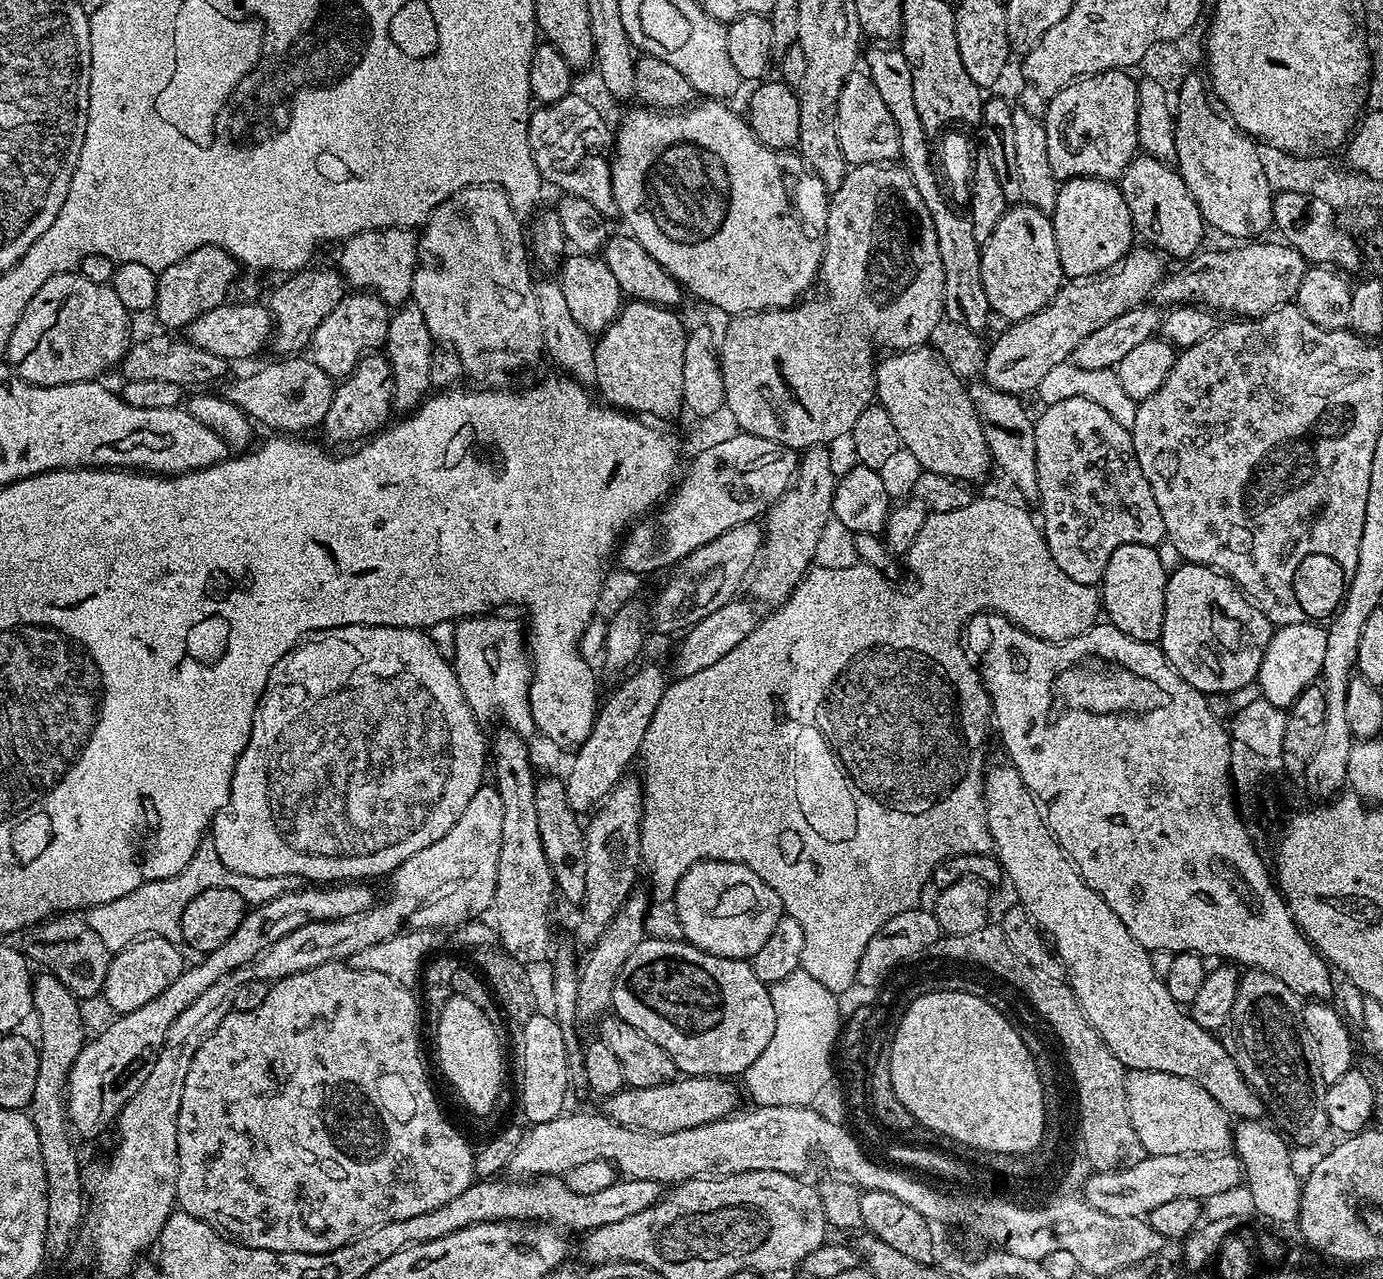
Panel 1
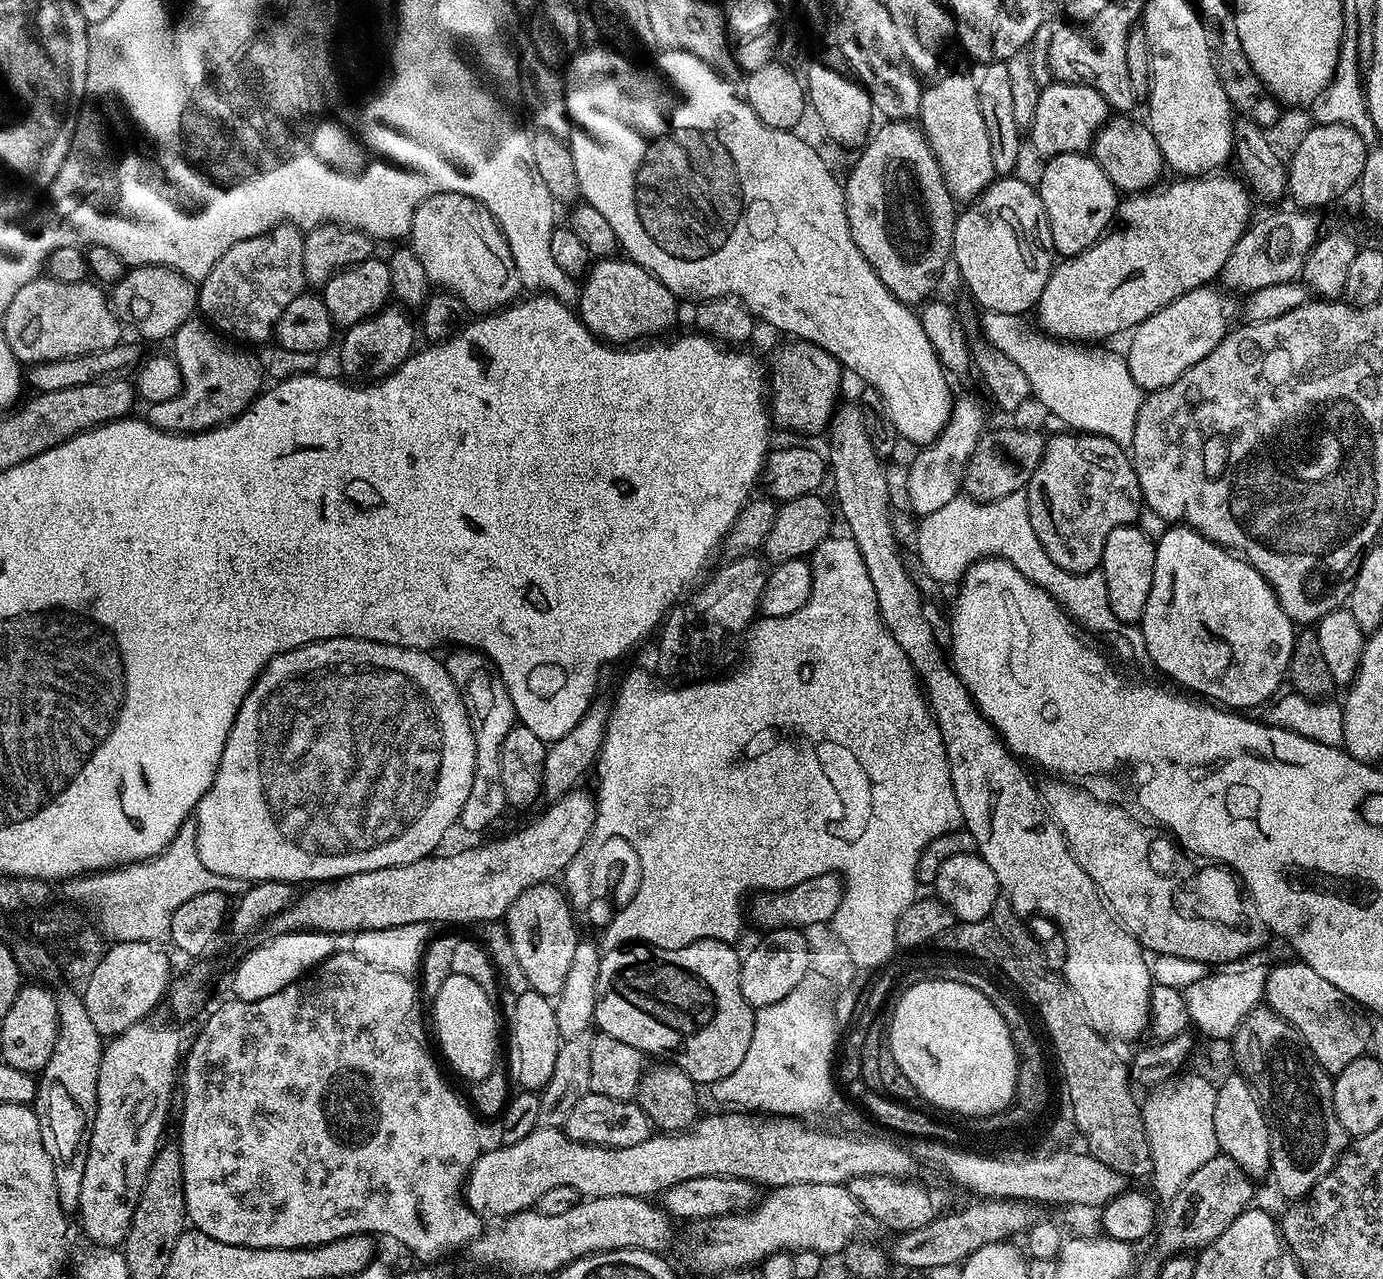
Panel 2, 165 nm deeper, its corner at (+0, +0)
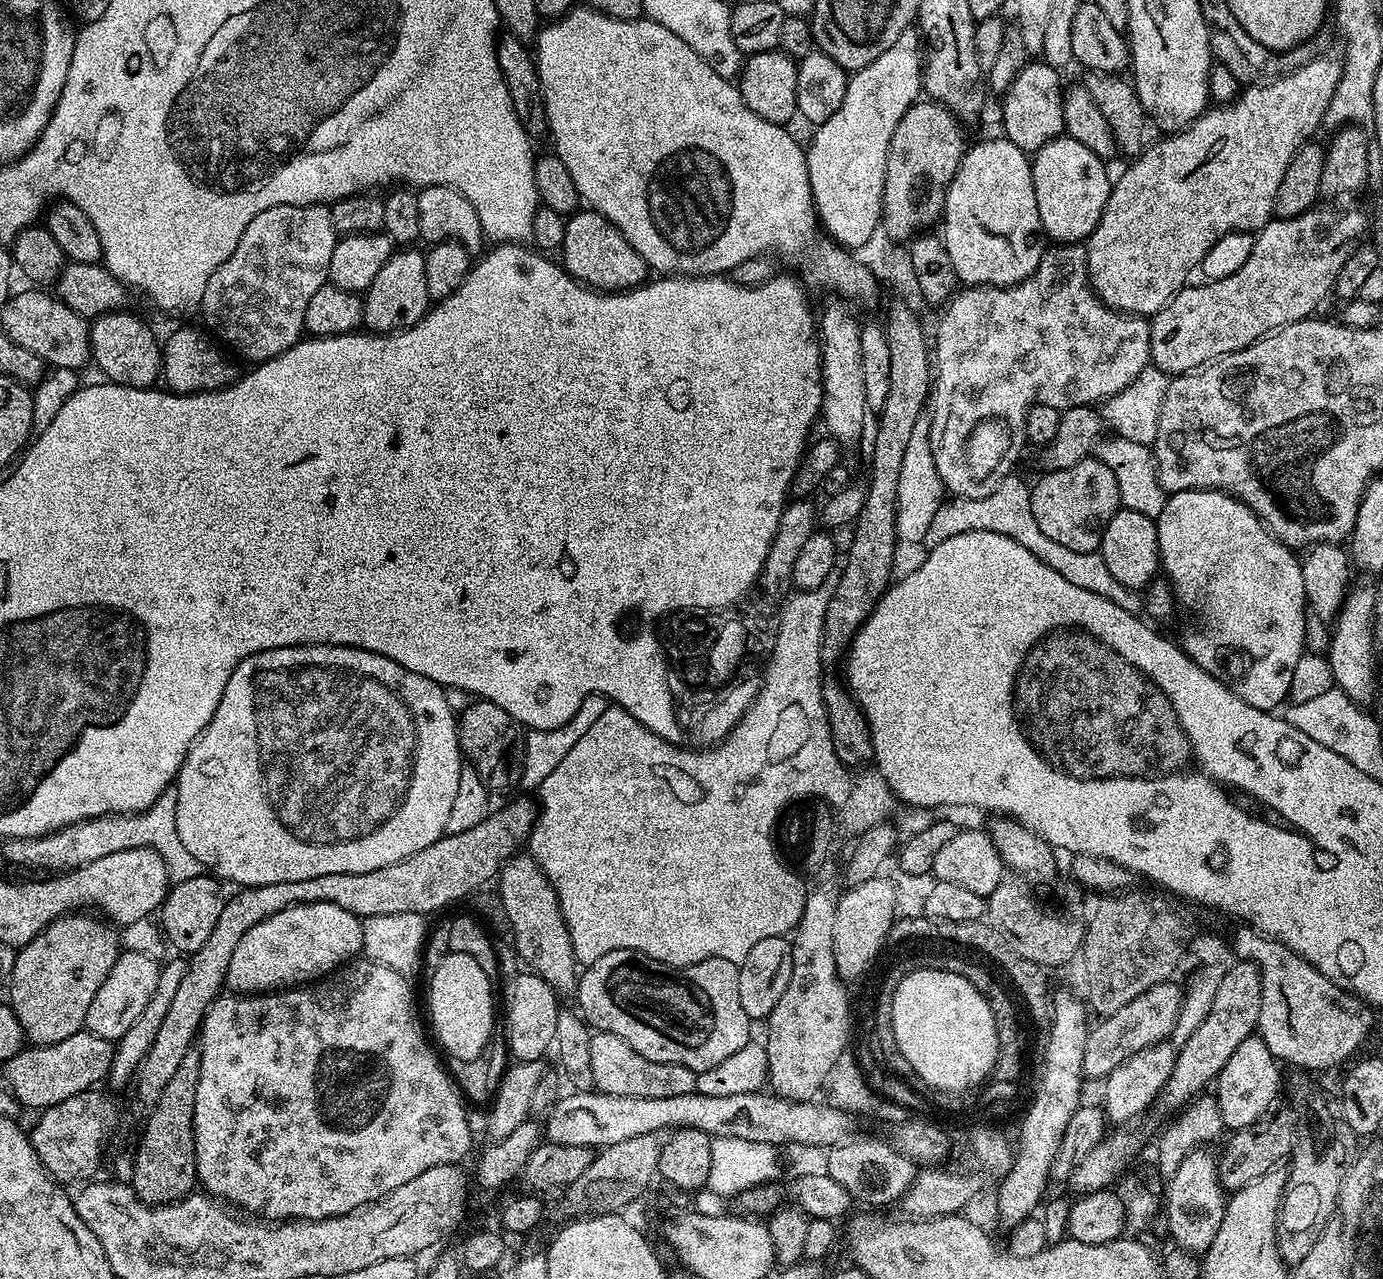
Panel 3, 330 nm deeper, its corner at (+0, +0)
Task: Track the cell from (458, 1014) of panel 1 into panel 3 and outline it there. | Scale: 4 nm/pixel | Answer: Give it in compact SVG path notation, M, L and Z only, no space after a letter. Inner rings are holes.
M451 952L442 958L428 981L428 1012L432 1015L431 1031L432 1028L436 1031L435 1043L441 1049L444 1047L451 1058L478 1058L498 1024L498 1008L496 1012L496 1004L492 1001L493 977L488 976L470 954Z

